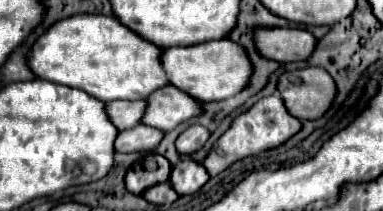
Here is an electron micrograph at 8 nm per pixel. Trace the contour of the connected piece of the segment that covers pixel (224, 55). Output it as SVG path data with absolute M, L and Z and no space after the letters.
M231 38L211 40L207 44L193 44L191 48L167 48L167 52L163 52L163 62L169 70L171 84L203 102L233 98L243 88L247 88L247 84L251 84L253 74L253 64L247 50Z

